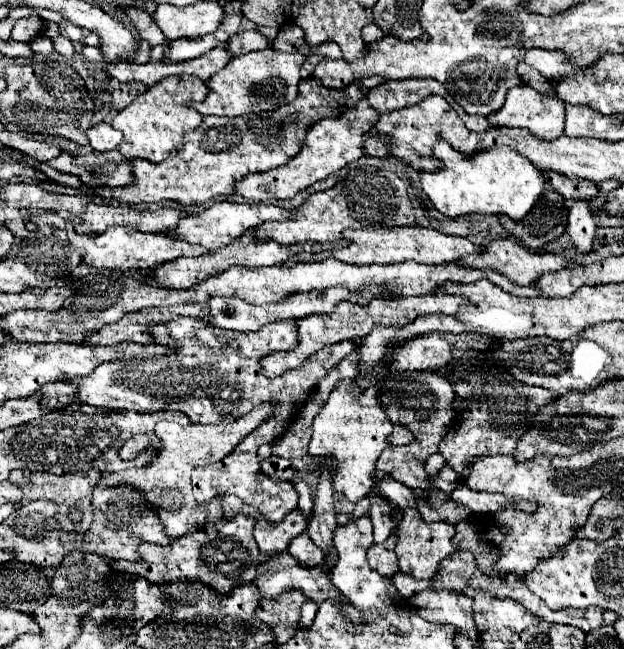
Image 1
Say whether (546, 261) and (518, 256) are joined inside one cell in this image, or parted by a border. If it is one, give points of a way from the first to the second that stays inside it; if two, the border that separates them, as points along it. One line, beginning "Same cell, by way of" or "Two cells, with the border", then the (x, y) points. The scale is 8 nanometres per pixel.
Same cell, by way of (532, 262)

